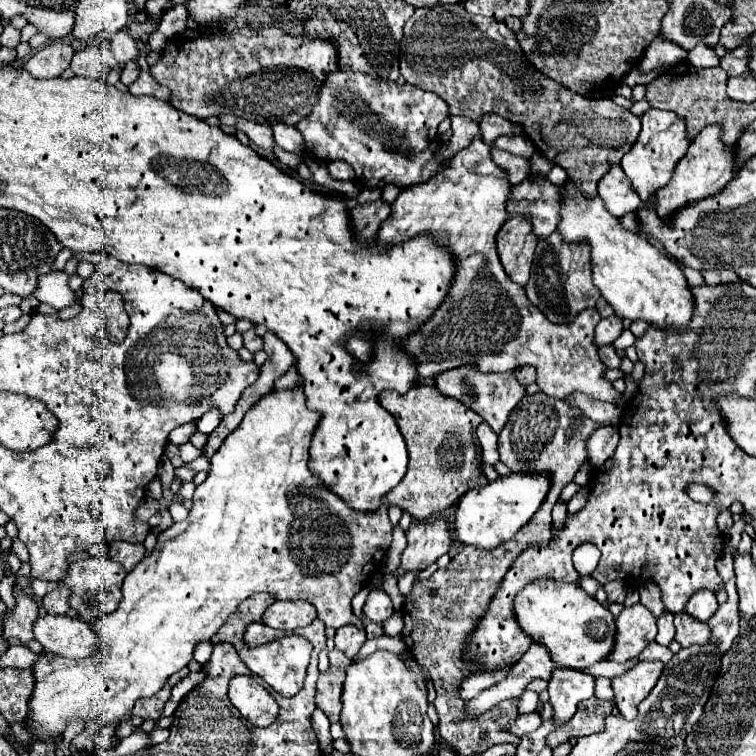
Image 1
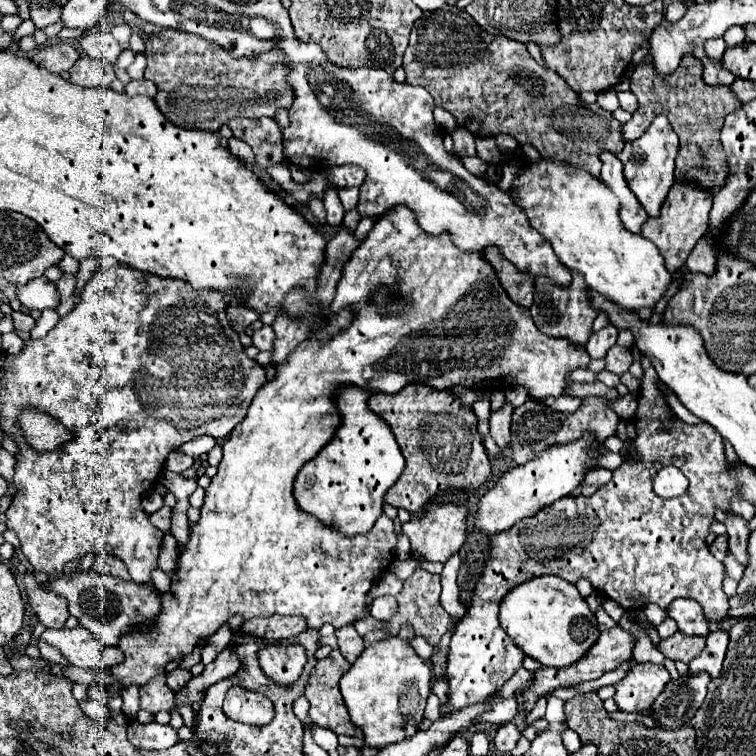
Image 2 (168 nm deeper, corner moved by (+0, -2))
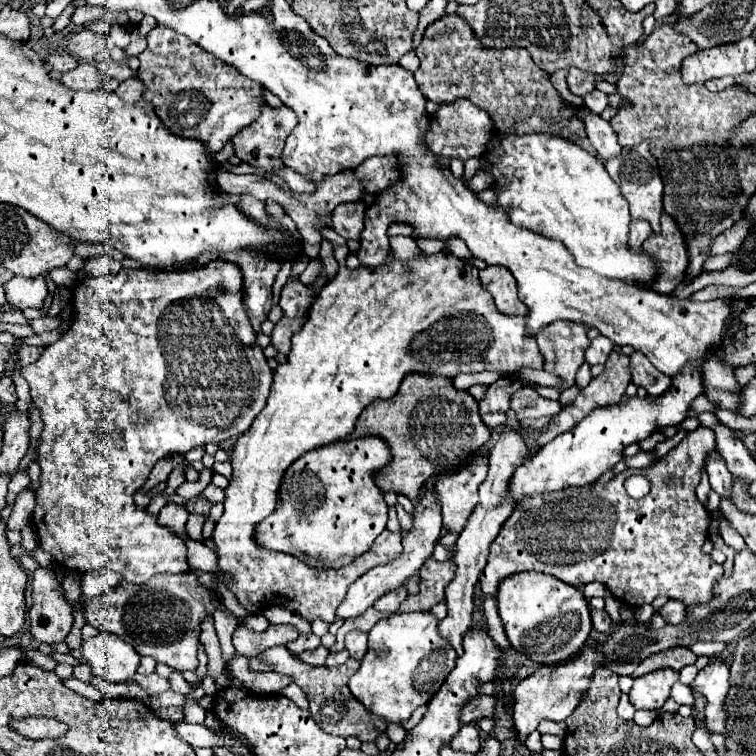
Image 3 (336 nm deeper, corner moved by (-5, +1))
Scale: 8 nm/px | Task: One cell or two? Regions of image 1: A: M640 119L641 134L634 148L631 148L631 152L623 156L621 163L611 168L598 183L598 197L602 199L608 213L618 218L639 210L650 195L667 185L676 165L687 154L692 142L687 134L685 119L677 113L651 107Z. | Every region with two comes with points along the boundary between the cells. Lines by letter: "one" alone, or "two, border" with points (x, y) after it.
A: two, border (620, 164), (634, 191), (643, 202)

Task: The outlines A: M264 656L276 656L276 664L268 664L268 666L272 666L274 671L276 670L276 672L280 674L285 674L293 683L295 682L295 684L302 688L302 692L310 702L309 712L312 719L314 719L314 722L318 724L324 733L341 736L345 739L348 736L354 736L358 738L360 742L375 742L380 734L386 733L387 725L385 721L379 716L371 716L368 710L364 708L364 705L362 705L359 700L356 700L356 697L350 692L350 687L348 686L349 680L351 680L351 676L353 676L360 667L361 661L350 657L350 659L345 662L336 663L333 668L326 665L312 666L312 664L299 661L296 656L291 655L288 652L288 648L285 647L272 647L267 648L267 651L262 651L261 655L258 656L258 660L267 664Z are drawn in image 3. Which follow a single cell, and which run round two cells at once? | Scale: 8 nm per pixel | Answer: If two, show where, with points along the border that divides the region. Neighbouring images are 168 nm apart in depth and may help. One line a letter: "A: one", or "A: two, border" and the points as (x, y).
A: one

